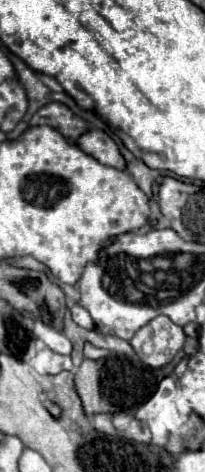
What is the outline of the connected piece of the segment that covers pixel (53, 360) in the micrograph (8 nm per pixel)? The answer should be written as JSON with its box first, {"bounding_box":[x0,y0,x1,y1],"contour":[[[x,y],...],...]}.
{"bounding_box":[20,337,72,374],"contour":[[[35,337],[30,339],[26,352],[21,356],[20,362],[32,368],[32,374],[58,374],[62,370],[72,370],[70,356],[62,356],[52,352],[44,343]]]}

